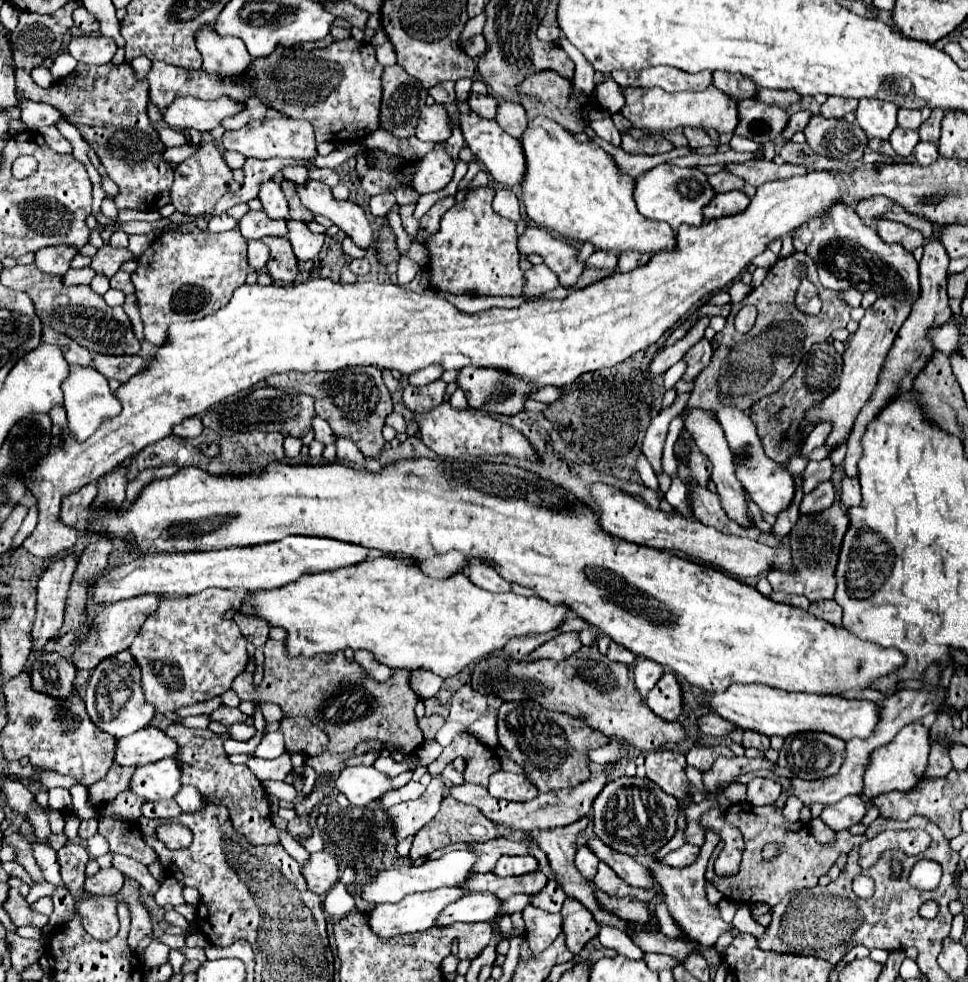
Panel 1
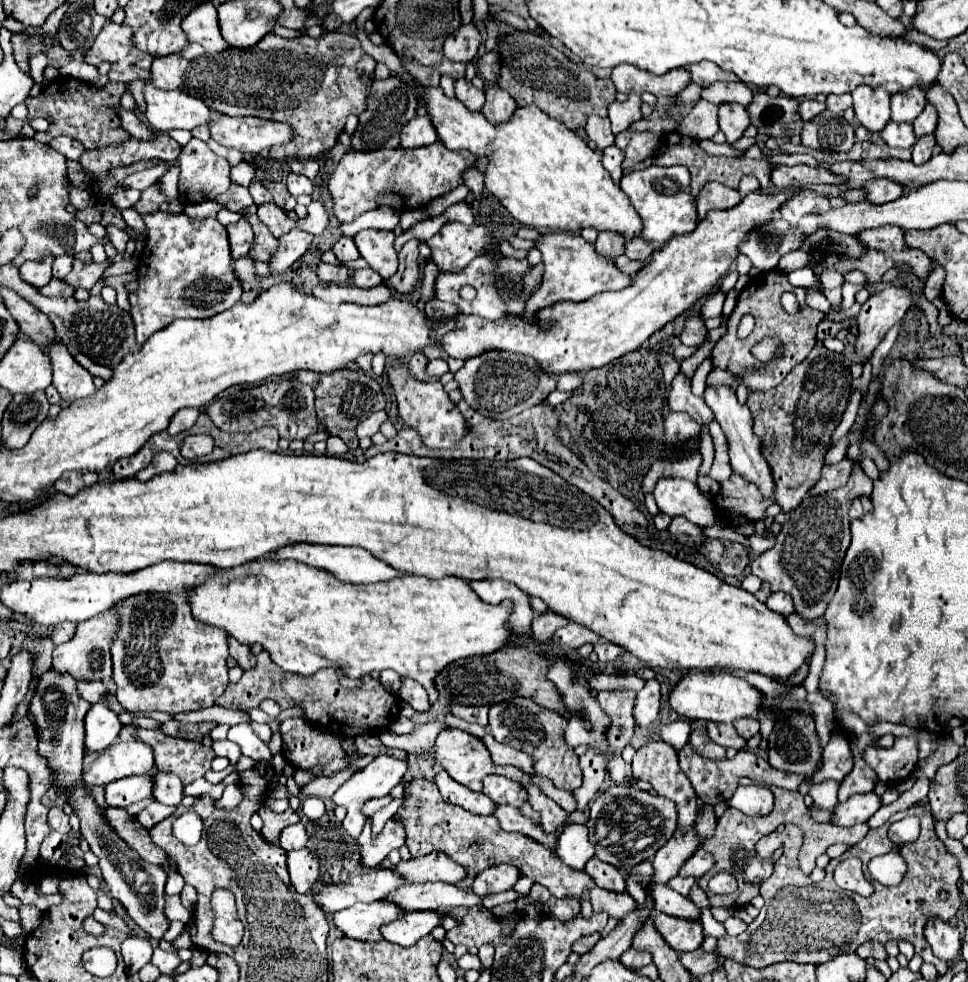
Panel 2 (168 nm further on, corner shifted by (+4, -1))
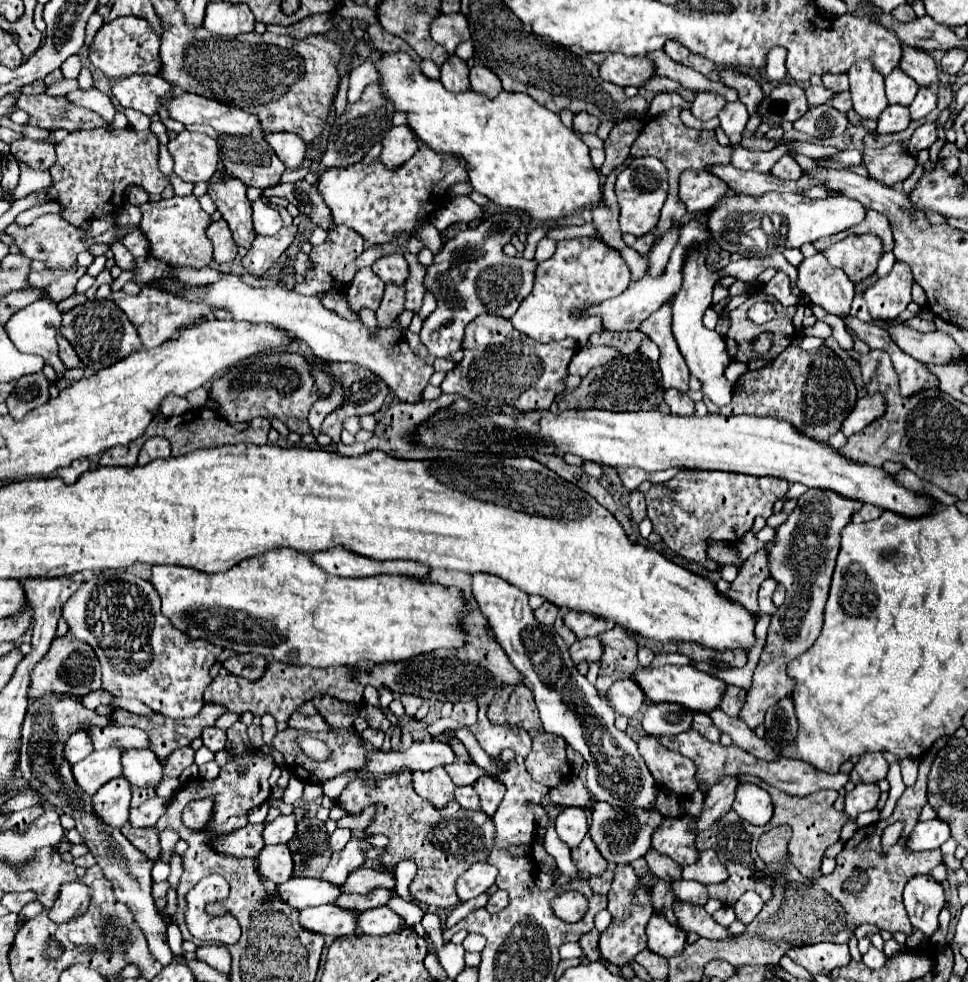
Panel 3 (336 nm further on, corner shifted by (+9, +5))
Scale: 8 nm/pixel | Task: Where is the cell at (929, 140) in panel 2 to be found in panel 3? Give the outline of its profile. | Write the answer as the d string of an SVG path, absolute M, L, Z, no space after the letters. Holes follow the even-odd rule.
M924 123L924 125L920 125L920 127L914 131L912 139L908 141L908 151L910 151L910 153L918 153L918 151L922 151L922 149L930 149L930 145L932 145L936 139L938 139L938 135L936 135L936 125L934 125L934 123Z

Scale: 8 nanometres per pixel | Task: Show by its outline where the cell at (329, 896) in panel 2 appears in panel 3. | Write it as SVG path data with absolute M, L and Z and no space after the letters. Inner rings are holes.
M294 877L284 885L276 885L276 891L278 891L278 897L284 903L292 905L294 909L334 903L342 893L340 887L336 885L330 885L320 879L308 879L308 877Z

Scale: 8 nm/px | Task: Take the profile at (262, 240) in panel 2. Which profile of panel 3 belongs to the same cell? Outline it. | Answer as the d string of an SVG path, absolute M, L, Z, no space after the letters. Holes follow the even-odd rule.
M218 171L208 183L208 195L212 197L216 209L222 213L224 221L230 225L236 245L248 249L256 235L252 229L252 209L246 197L246 185Z

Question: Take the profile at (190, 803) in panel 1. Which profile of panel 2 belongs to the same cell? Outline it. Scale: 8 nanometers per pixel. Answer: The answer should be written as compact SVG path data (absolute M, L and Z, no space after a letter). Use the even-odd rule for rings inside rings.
M159 771L155 777L155 789L153 789L153 797L163 803L163 805L171 805L177 807L181 803L183 795L183 783L177 775L173 773L163 773Z

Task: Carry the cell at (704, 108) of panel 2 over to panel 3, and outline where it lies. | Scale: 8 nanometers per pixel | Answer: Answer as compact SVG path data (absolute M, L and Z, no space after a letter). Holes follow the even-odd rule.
M702 91L702 93L696 95L696 99L692 103L692 115L702 119L702 121L708 121L708 119L716 117L722 111L724 105L726 105L726 101L718 93Z

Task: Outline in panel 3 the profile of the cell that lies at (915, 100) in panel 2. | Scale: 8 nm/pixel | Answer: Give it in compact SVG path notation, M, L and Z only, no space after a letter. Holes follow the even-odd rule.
M896 67L888 77L886 77L886 95L890 105L900 103L900 105L910 105L912 99L916 97L918 85L908 77L900 67Z

